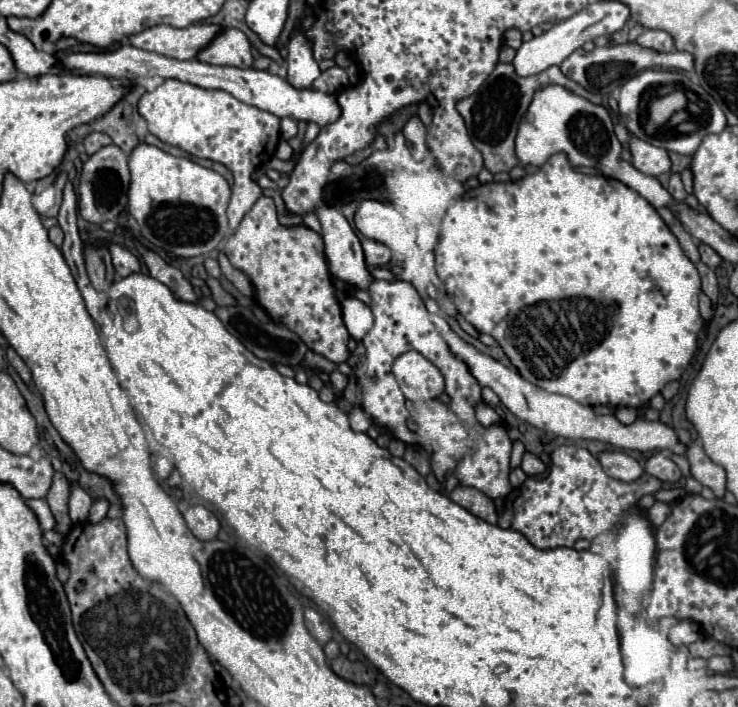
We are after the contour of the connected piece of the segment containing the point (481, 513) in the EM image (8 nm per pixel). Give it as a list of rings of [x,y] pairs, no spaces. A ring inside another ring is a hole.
[[[457,486],[449,498],[453,502],[457,502],[459,506],[465,506],[465,510],[469,510],[473,516],[489,522],[489,524],[497,524],[497,514],[495,514],[495,506],[493,502],[479,492],[477,488],[469,488],[469,486]]]

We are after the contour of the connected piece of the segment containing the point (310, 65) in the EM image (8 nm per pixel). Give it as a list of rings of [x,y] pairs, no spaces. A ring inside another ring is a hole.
[[[313,16],[305,18],[299,34],[289,40],[289,56],[287,56],[287,82],[295,88],[311,88],[311,82],[321,74],[313,54],[311,44],[305,38],[305,30],[313,24]]]

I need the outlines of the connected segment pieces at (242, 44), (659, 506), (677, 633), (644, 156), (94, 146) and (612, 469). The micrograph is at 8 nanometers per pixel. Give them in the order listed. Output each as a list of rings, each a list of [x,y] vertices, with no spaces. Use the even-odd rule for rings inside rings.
[[[227,28],[215,36],[215,40],[199,52],[201,62],[213,66],[235,66],[235,68],[251,68],[253,54],[247,36],[237,28]]]
[[[655,502],[655,504],[647,510],[647,518],[649,518],[651,524],[655,524],[655,526],[663,524],[663,520],[665,520],[669,514],[671,514],[671,506],[665,504],[665,502]]]
[[[683,620],[667,632],[669,642],[675,646],[689,646],[699,636],[701,636],[701,626],[697,626],[697,622],[691,622],[691,620]]]
[[[633,134],[629,138],[631,138],[629,150],[633,156],[631,162],[637,170],[641,170],[643,174],[649,174],[649,176],[659,176],[663,172],[669,172],[671,162],[669,162],[669,154],[663,148],[657,148],[649,142],[643,142]]]
[[[91,132],[85,138],[85,142],[83,142],[85,152],[88,156],[93,155],[97,150],[101,150],[103,146],[109,146],[109,144],[113,144],[111,138],[107,134],[99,134],[99,132]]]
[[[609,450],[609,452],[601,452],[597,458],[599,458],[603,470],[615,480],[633,482],[643,474],[643,468],[639,466],[639,462],[631,456],[627,456],[625,452]]]

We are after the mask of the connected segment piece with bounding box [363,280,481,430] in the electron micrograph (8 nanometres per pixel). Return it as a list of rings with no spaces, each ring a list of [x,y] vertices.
[[[375,280],[369,286],[369,294],[373,300],[371,310],[375,316],[375,324],[363,338],[363,344],[367,350],[365,366],[367,366],[367,376],[371,378],[371,384],[367,384],[363,388],[363,410],[375,420],[375,424],[379,424],[387,430],[395,430],[397,426],[403,426],[403,424],[413,428],[407,420],[409,412],[405,408],[405,398],[403,398],[395,378],[389,374],[389,364],[399,354],[403,354],[407,350],[417,350],[429,362],[433,362],[445,376],[445,392],[451,396],[449,408],[457,414],[457,418],[461,422],[473,424],[475,422],[475,406],[481,402],[481,386],[473,378],[473,374],[469,374],[469,366],[465,366],[465,362],[461,362],[449,350],[449,344],[441,338],[441,334],[437,334],[437,328],[433,326],[431,316],[425,308],[423,300],[419,298],[417,290],[409,282]]]

